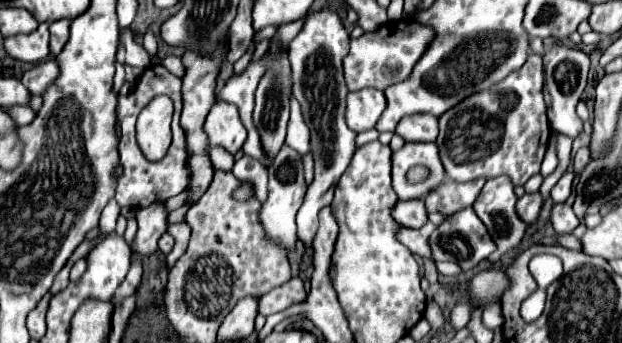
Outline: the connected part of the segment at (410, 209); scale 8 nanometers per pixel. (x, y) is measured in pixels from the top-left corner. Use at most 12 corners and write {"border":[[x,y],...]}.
{"border":[[421,199],[397,201],[393,219],[403,227],[419,229],[427,223]]}

